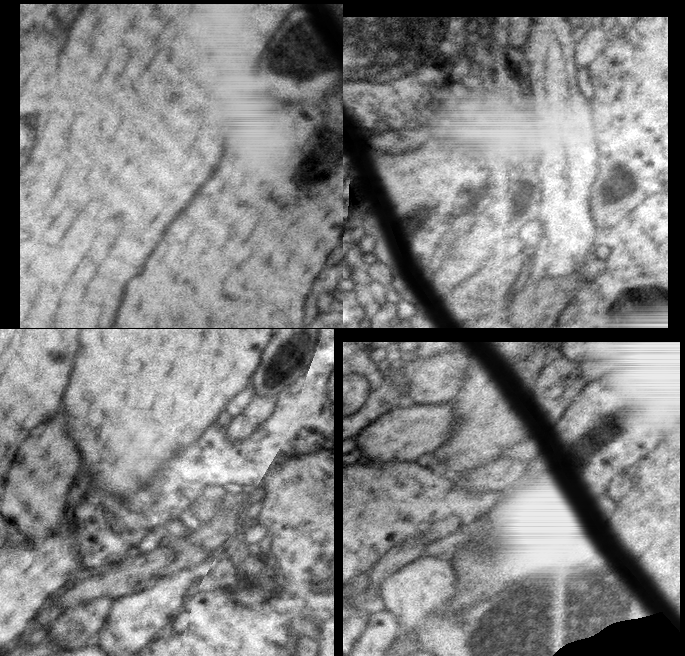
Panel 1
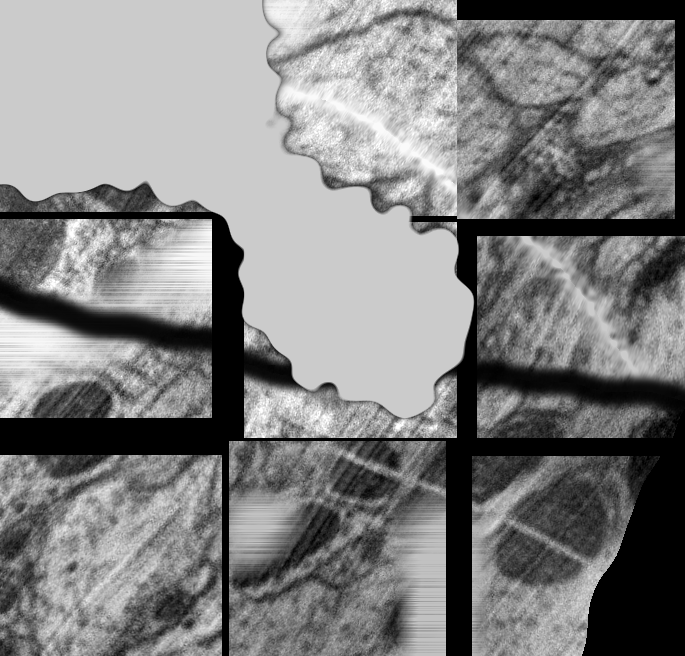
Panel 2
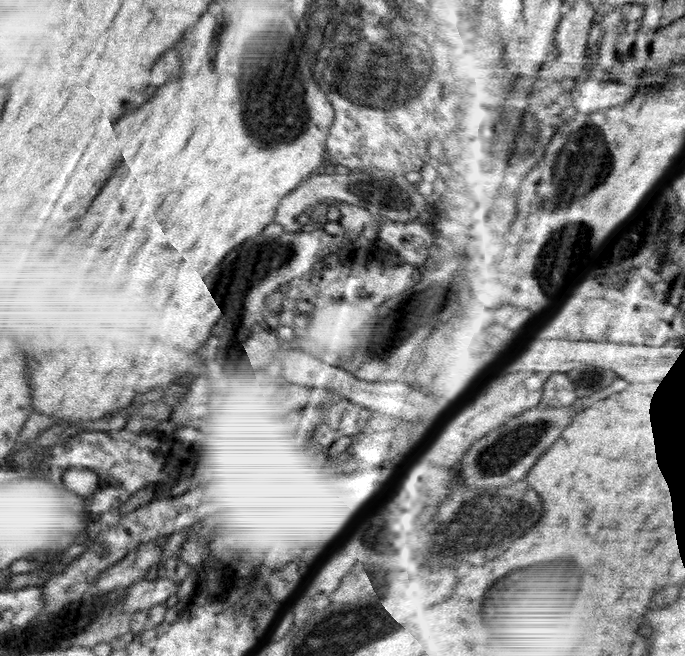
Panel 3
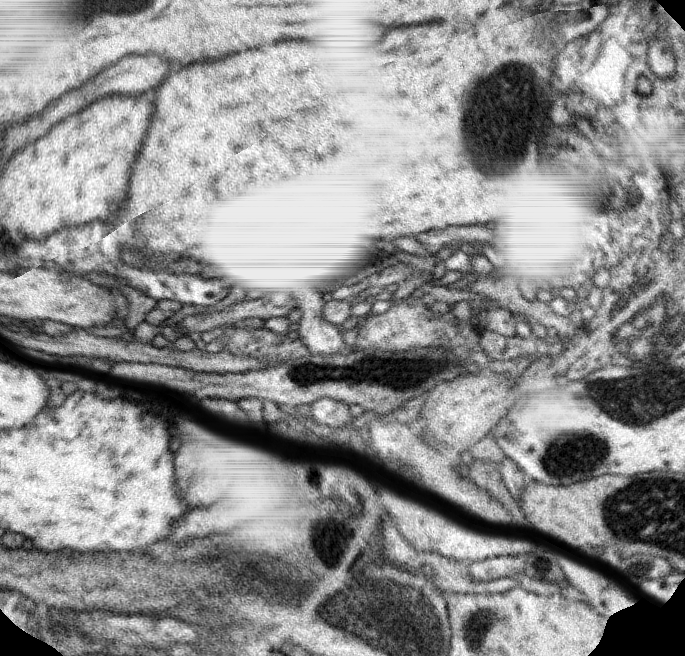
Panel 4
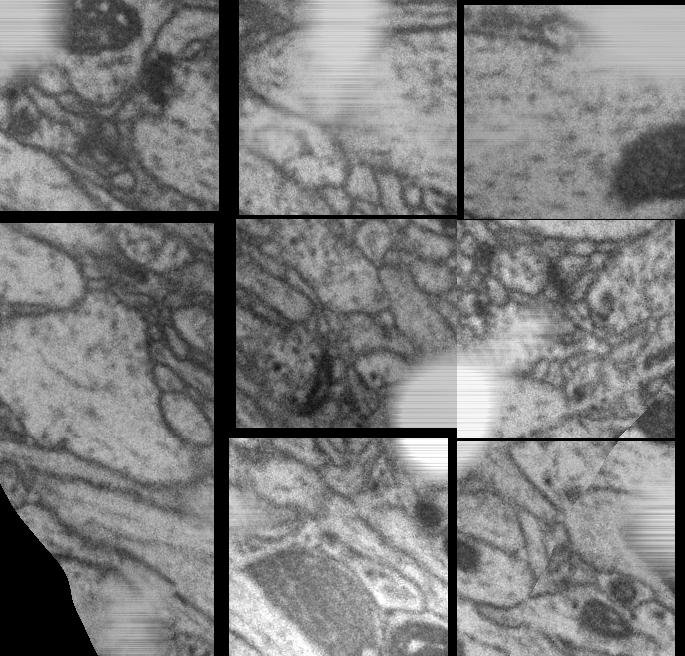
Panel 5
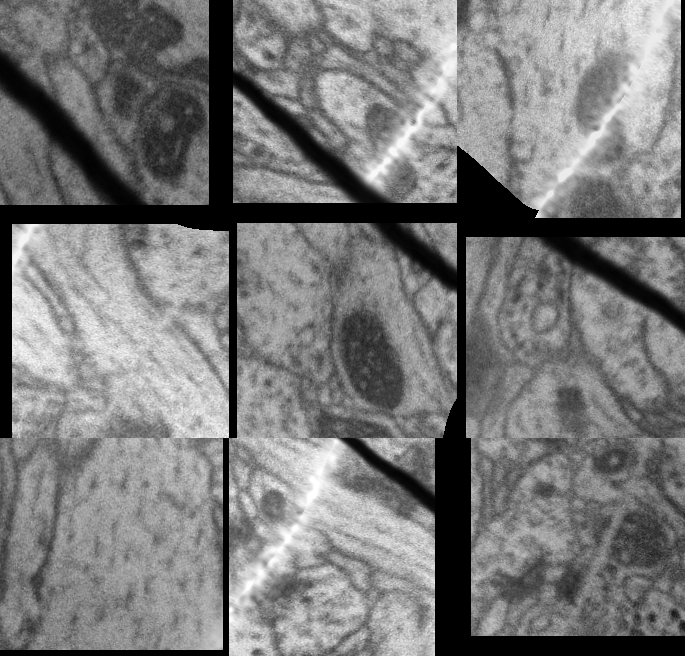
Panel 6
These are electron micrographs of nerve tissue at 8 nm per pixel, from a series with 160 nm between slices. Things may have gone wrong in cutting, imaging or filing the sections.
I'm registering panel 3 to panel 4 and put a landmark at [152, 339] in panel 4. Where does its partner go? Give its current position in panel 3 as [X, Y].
[153, 483]

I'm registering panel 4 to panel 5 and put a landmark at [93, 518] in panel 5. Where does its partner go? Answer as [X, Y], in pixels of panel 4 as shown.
[125, 605]

